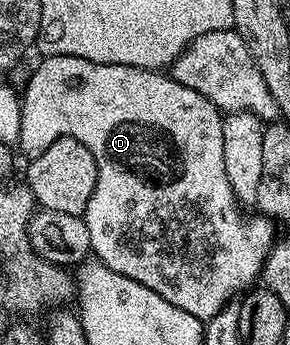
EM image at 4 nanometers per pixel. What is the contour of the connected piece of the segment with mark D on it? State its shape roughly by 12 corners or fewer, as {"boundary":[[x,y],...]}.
{"boundary":[[44,57],[18,149],[78,139],[95,260],[207,322],[269,218],[164,71]]}

